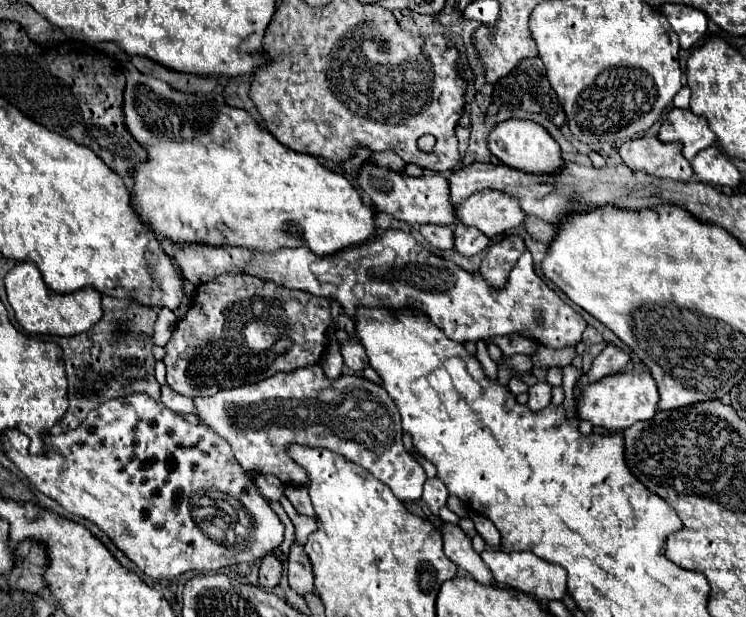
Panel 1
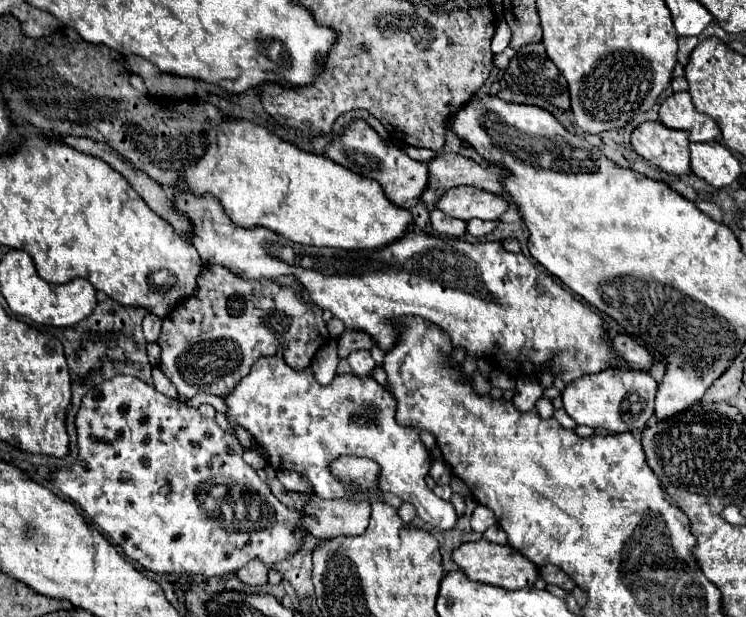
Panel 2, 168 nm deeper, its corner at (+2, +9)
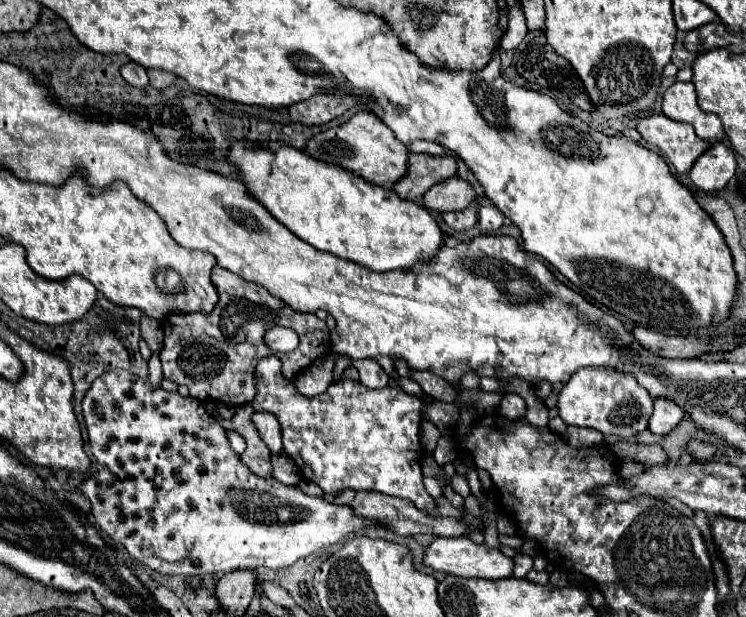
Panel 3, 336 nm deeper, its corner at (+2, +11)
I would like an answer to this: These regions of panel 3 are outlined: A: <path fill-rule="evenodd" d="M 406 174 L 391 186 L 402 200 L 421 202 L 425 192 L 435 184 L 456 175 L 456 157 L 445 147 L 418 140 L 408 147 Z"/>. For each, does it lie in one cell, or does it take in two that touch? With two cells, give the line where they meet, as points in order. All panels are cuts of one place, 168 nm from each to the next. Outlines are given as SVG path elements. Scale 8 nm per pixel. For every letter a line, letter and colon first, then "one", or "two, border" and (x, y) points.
A: two, border (408, 152), (434, 156), (450, 154)

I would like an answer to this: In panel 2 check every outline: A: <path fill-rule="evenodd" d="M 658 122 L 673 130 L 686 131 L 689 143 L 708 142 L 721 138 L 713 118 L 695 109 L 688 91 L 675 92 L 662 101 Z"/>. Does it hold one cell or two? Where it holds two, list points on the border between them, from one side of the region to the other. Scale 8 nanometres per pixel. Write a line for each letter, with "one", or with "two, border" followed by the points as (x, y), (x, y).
A: one

